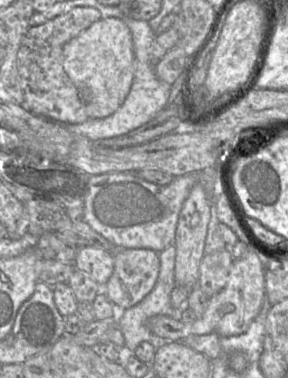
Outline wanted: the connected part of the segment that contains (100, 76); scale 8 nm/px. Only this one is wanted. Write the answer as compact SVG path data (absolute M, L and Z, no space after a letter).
M101 18L63 48L63 67L83 95L89 119L105 118L115 113L130 92L135 76L132 32L119 18Z

